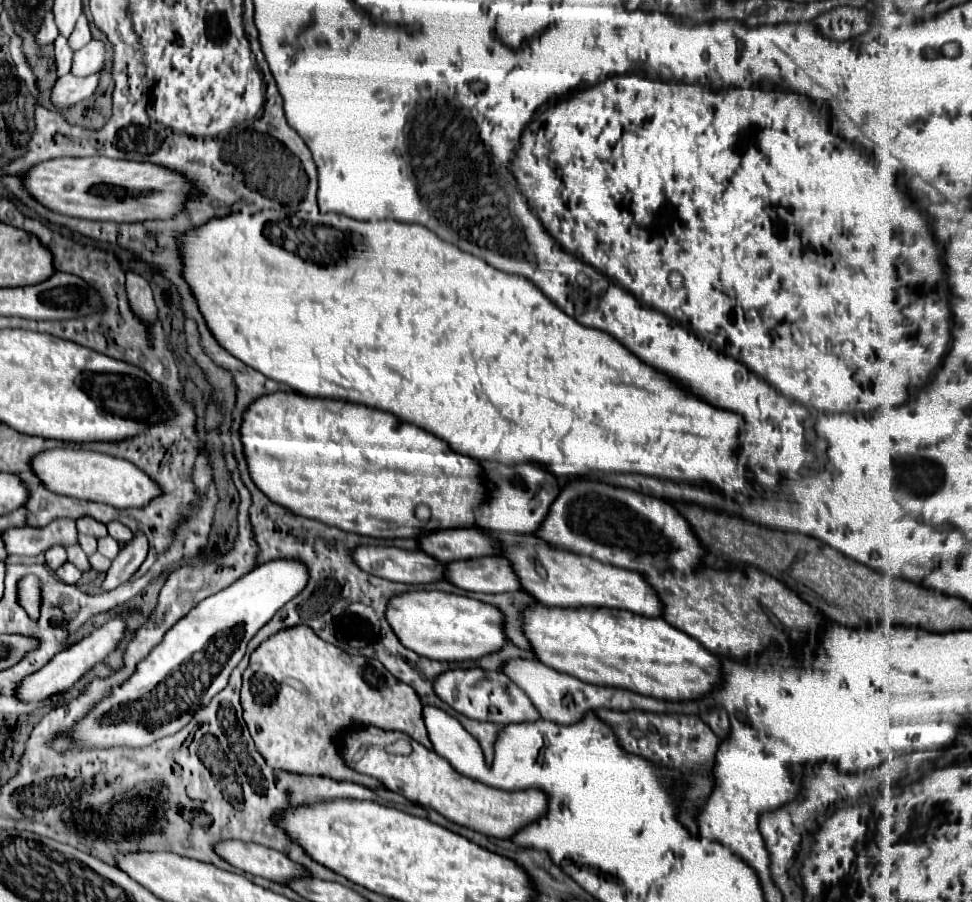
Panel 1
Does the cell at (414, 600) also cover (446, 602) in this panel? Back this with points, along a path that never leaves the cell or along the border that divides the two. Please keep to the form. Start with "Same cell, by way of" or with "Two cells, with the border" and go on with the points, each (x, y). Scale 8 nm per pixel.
Same cell, by way of (442, 597)

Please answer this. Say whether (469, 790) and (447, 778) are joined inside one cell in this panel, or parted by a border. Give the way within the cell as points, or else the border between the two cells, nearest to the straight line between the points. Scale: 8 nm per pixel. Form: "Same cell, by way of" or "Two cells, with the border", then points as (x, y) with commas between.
Same cell, by way of (457, 788)

